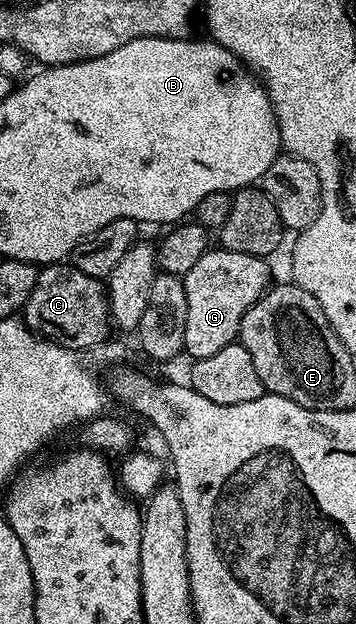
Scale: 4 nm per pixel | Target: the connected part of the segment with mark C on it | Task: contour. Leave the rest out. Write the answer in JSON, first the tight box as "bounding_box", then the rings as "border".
{"bounding_box":[22,261,112,351],"border":[[[64,261],[40,269],[30,299],[23,307],[22,319],[31,331],[70,350],[85,351],[95,345],[103,346],[112,332],[105,284]]]}

